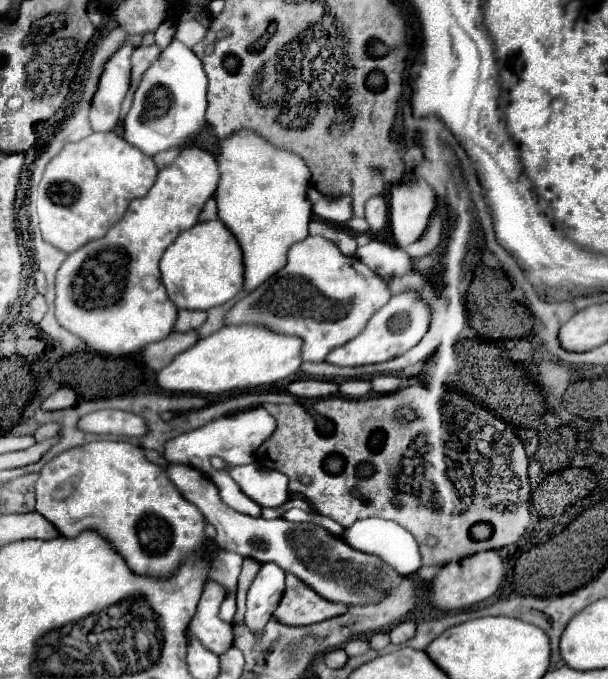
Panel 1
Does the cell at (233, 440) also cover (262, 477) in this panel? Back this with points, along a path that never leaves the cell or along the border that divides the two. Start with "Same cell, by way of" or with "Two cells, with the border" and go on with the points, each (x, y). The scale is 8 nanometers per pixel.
Two cells, with the border (255, 462), (250, 465), (231, 467), (229, 468), (229, 473), (233, 481), (236, 481), (236, 484), (240, 487), (240, 490), (258, 505)

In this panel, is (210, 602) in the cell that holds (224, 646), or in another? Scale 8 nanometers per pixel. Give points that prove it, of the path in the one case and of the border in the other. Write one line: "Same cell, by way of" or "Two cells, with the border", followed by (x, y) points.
Same cell, by way of (223, 630), (209, 624)

